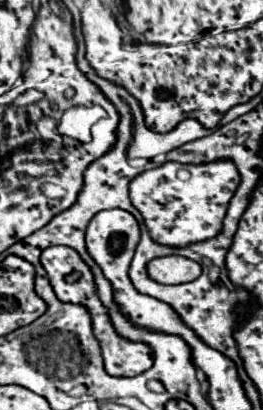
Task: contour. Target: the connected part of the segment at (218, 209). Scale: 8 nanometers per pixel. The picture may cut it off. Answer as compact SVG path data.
M214 160L204 164L166 162L154 170L138 174L130 182L130 198L140 210L152 240L174 248L186 248L186 244L210 240L222 232L222 220L238 184L238 168L234 168L230 160Z

